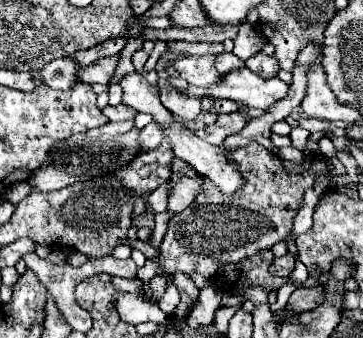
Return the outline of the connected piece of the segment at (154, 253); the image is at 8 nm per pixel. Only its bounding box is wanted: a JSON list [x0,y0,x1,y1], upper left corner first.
[123,240,161,260]

